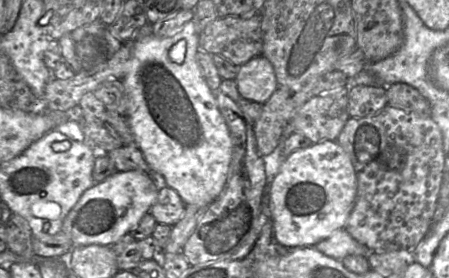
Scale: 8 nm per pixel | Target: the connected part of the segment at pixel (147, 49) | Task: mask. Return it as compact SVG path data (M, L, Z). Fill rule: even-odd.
M191 20L169 37L153 34L136 40L122 81L127 96L127 120L134 144L141 150L148 165L161 174L166 185L174 189L186 205L208 206L222 192L233 152L230 131L214 96L200 70L197 53L198 26Z

